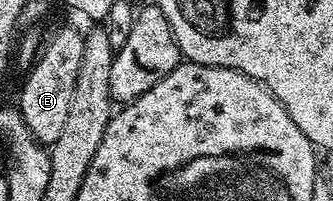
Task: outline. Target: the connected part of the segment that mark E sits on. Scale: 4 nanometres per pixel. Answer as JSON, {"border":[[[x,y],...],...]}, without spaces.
{"border":[[[64,27],[52,35],[52,40],[43,44],[38,58],[32,64],[32,72],[24,79],[24,88],[20,91],[18,108],[22,117],[37,142],[50,145],[58,141],[62,129],[66,125],[66,116],[70,113],[70,101],[74,101],[74,85],[78,85],[78,69],[82,69],[82,49],[84,48],[84,35],[76,32],[72,27]]]}

